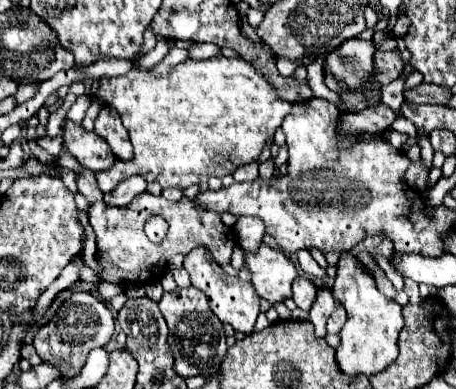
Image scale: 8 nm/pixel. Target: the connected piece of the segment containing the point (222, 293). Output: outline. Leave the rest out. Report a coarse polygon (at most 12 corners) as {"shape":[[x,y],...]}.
{"shape":[[193,249],[183,267],[211,311],[239,333],[253,333],[259,297]]}

